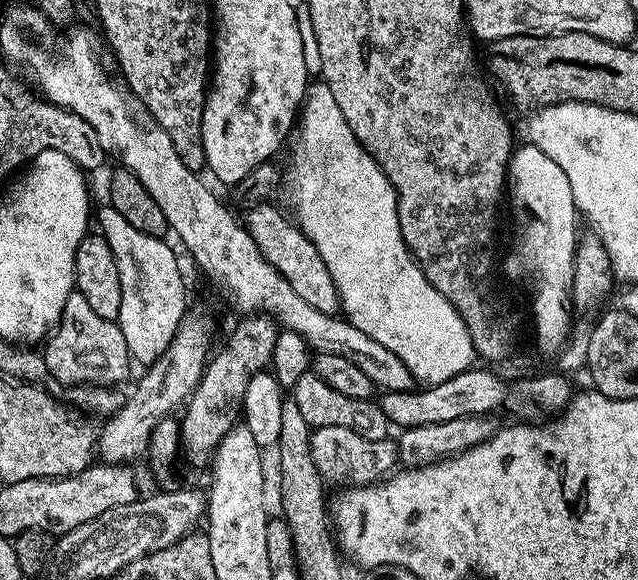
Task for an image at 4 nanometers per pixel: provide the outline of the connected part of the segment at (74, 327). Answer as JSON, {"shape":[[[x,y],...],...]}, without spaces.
{"shape":[[[75,290],[70,298],[66,298],[60,321],[47,337],[42,355],[50,374],[54,374],[56,381],[65,386],[120,386],[128,376],[128,367],[133,367],[134,364],[132,354],[126,346],[126,338],[122,338],[119,323],[98,318],[98,314],[90,310],[86,298],[82,298],[82,294]]]}

